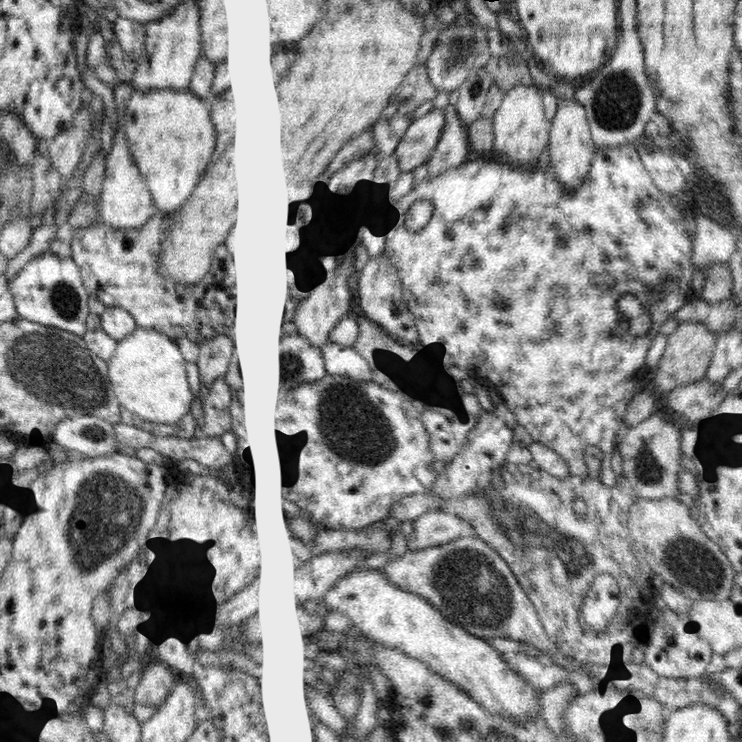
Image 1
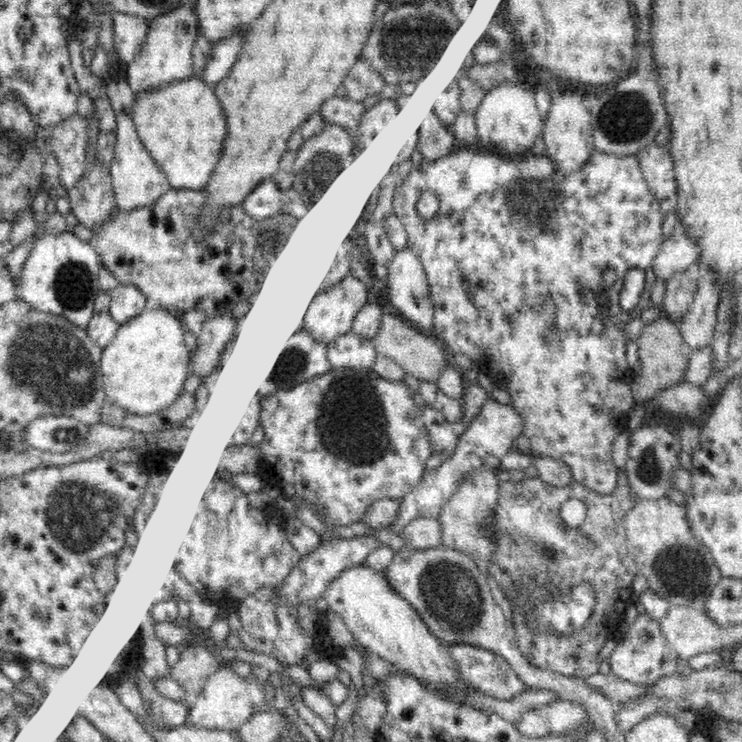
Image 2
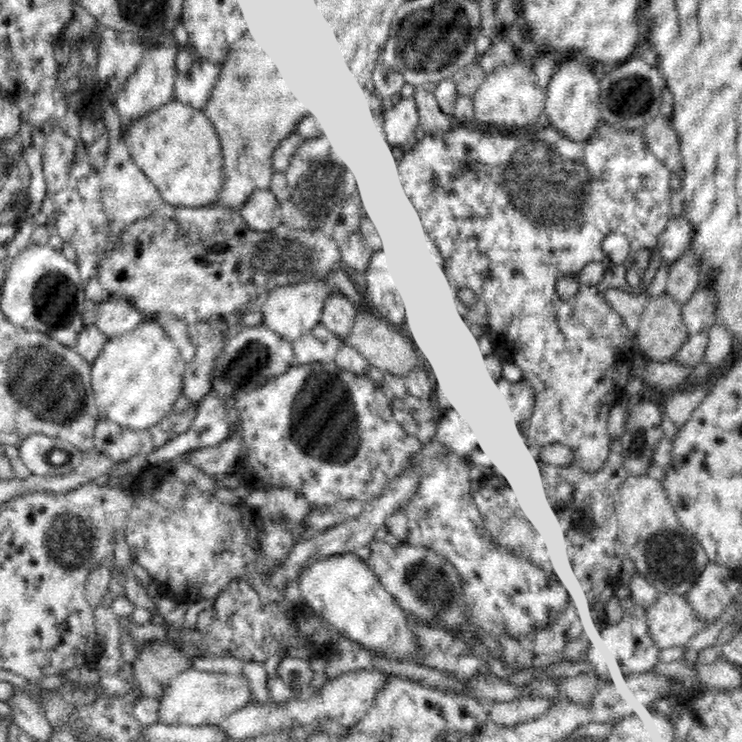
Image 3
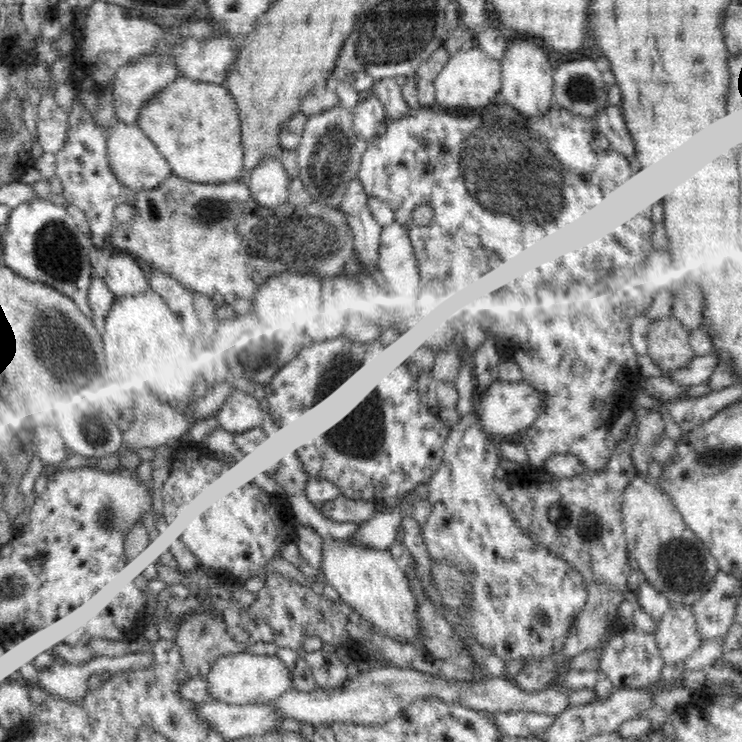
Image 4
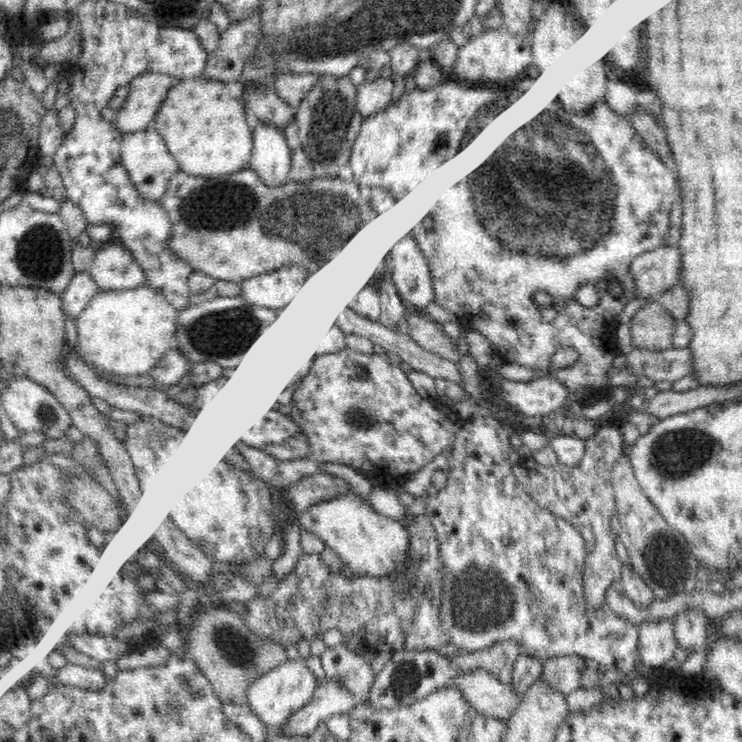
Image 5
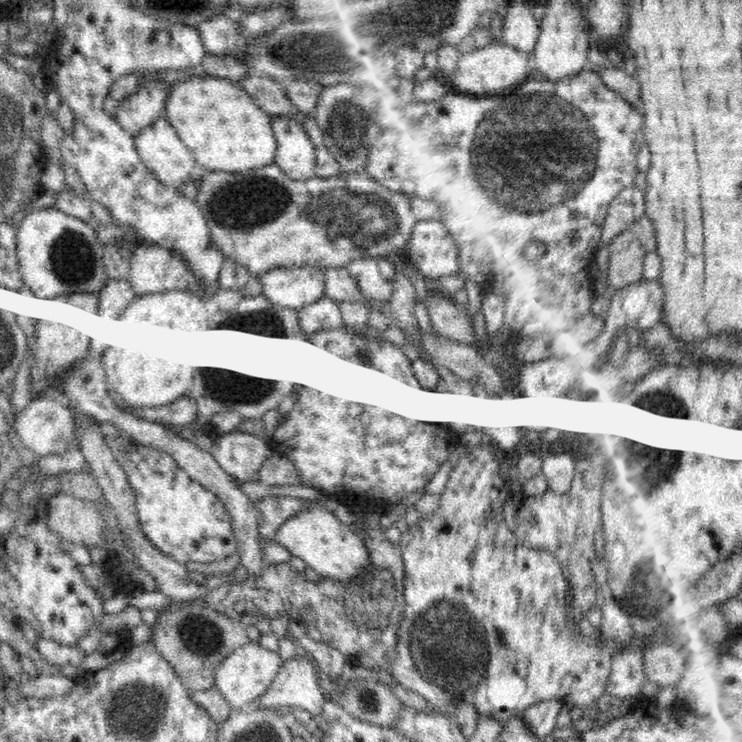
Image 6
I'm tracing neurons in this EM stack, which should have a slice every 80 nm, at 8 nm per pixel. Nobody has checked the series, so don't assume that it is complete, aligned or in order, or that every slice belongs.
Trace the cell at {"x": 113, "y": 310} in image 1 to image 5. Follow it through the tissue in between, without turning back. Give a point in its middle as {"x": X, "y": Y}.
{"x": 115, "y": 271}

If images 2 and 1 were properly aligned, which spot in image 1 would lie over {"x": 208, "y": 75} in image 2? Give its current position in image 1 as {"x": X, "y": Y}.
{"x": 208, "y": 86}

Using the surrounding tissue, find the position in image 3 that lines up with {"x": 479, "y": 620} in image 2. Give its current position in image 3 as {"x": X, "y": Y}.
{"x": 461, "y": 615}

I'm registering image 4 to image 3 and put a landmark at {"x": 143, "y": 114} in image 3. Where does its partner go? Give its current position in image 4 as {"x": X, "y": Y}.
{"x": 150, "y": 92}

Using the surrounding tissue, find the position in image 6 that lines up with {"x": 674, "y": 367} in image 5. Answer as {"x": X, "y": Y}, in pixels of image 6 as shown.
{"x": 654, "y": 310}

